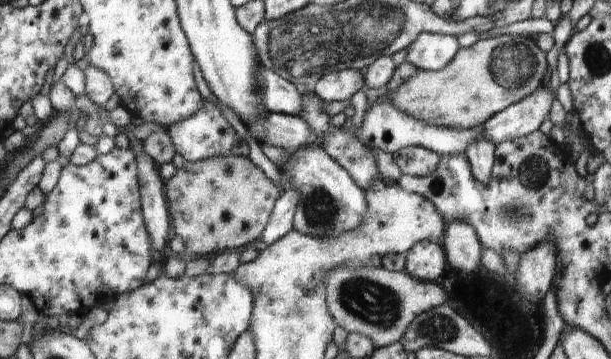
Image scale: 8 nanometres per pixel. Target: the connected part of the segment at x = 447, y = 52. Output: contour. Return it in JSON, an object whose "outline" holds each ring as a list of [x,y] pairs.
{"outline":[[[425,32],[408,48],[405,61],[419,70],[440,71],[447,67],[460,49],[454,36]]]}

